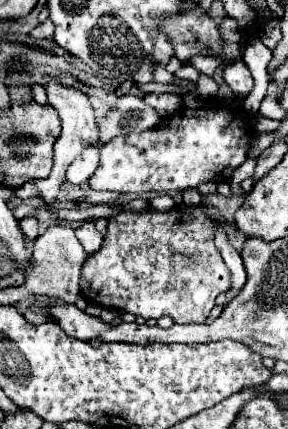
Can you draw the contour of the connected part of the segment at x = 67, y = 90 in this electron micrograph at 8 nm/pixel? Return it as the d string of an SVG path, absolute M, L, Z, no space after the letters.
M48 78L48 82L44 84L46 88L46 96L48 96L48 102L58 110L60 114L60 120L62 120L62 134L60 138L56 140L54 144L54 168L52 168L52 174L48 178L42 178L42 180L32 180L36 190L42 192L42 200L46 202L46 206L52 206L52 202L56 200L62 184L66 182L66 170L68 166L72 164L74 158L82 152L84 146L96 142L98 138L98 128L96 128L96 118L94 118L94 110L88 102L88 96L72 86L66 86L66 84L60 84L56 78Z

